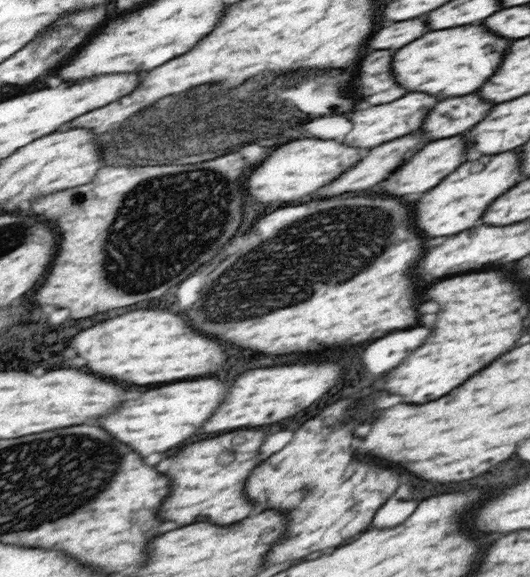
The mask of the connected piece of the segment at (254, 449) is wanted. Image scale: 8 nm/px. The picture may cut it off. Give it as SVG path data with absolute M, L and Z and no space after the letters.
M246 429L184 447L174 459L172 469L168 471L170 479L172 481L176 479L176 489L172 483L172 493L160 509L160 517L164 521L176 519L182 525L192 525L202 521L210 521L216 525L232 525L250 517L254 505L246 497L244 489L250 473L258 467L262 441L264 441L262 431Z

